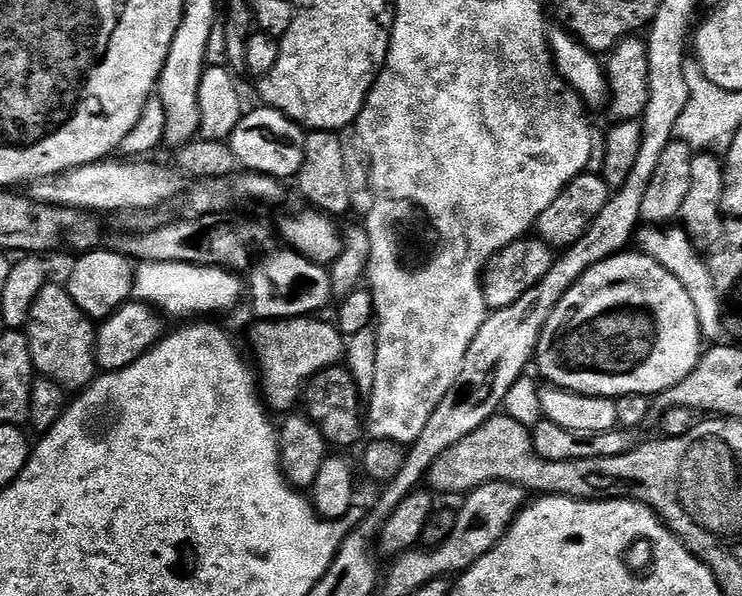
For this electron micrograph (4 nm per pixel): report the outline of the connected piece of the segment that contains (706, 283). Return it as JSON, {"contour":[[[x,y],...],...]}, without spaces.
{"contour":[[[644,226],[637,231],[634,244],[643,255],[654,258],[654,262],[670,270],[670,274],[674,274],[674,278],[678,278],[678,282],[686,286],[686,294],[690,294],[694,302],[694,310],[698,310],[701,337],[705,341],[712,340],[708,342],[723,341],[725,339],[724,308],[726,312],[726,304],[722,299],[717,280],[710,274],[707,259],[702,255],[701,249],[694,246],[694,242],[688,236],[688,231],[683,226]]]}

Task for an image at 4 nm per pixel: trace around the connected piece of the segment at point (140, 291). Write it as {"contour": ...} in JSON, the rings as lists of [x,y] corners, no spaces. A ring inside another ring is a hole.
{"contour":[[[150,262],[141,263],[136,268],[132,291],[139,303],[159,310],[165,317],[196,318],[199,312],[224,312],[234,307],[240,300],[240,292],[242,296],[242,280],[237,273],[226,268],[199,268],[182,262]]]}

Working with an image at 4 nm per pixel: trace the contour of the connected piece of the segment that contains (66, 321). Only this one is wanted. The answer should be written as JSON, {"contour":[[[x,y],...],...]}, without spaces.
{"contour":[[[48,282],[34,298],[26,325],[32,367],[43,379],[52,380],[69,394],[79,393],[98,375],[97,325],[70,298],[67,287]]]}

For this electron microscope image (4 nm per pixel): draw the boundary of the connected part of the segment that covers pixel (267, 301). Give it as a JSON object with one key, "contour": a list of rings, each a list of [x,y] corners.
{"contour":[[[265,251],[247,273],[246,292],[252,295],[252,304],[257,312],[255,315],[261,320],[285,320],[323,313],[320,311],[334,300],[331,271],[325,265],[310,262],[296,252],[283,251]]]}

